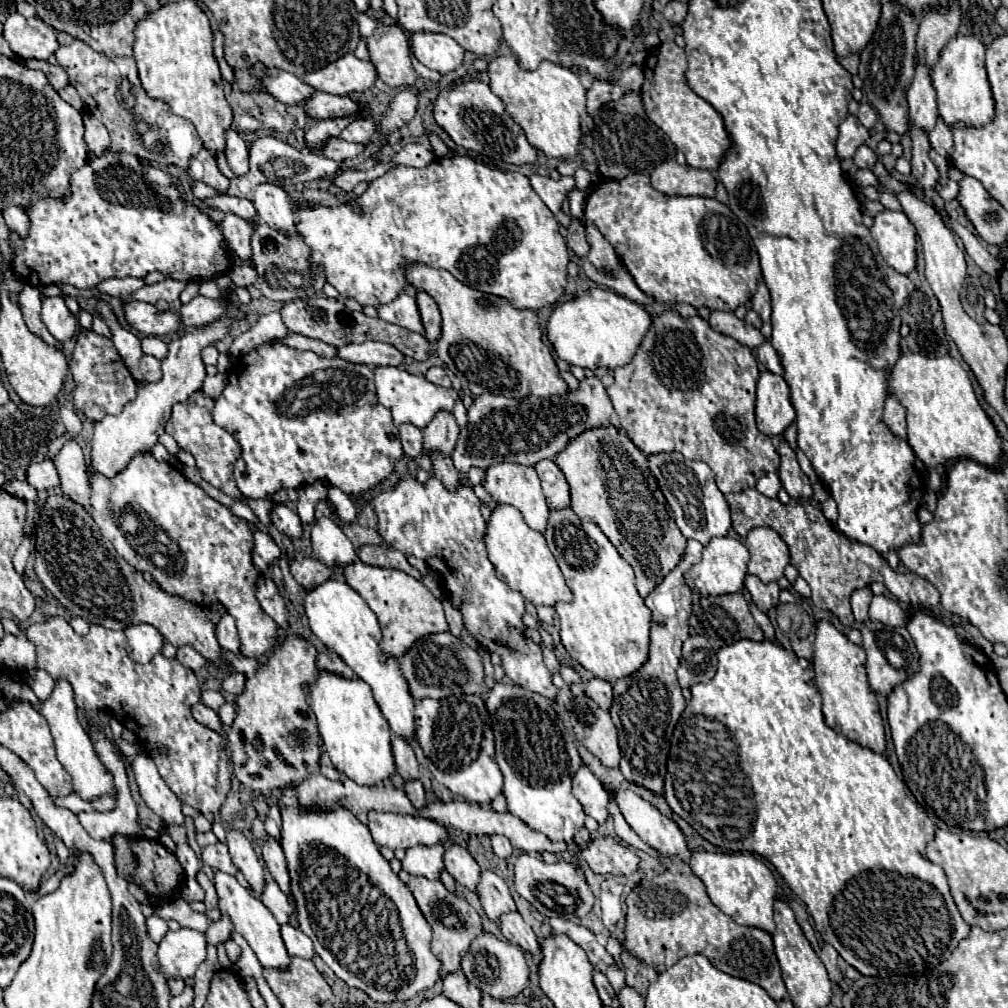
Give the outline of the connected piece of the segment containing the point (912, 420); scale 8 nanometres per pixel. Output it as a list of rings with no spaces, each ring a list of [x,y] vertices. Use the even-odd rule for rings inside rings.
[[[900,350],[900,358],[890,368],[888,396],[896,396],[906,408],[908,444],[926,466],[946,464],[956,458],[970,458],[994,466],[1000,456],[1002,440],[986,412],[980,408],[972,382],[960,362],[952,356],[928,358]]]

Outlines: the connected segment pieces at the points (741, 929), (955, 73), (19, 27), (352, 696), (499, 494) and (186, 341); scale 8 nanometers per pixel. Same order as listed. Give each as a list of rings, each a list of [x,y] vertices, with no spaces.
[[[664,872],[648,878],[630,892],[626,904],[626,948],[656,972],[670,968],[682,956],[704,954],[718,970],[756,982],[774,1000],[790,996],[780,976],[772,936],[760,928],[736,924],[712,904],[706,886],[694,874]]]
[[[956,36],[940,52],[940,60],[932,72],[932,84],[936,88],[938,112],[948,126],[952,126],[954,122],[982,126],[994,118],[994,100],[986,78],[984,52],[984,44],[974,36]]]
[[[18,12],[14,16],[8,16],[2,36],[10,44],[12,52],[20,58],[48,60],[58,48],[56,30],[44,24],[38,16],[24,18]]]
[[[318,670],[314,682],[302,686],[308,694],[308,704],[318,720],[318,730],[332,764],[358,784],[380,784],[394,772],[394,756],[390,746],[390,724],[382,716],[370,686],[360,680],[346,680],[334,672]]]
[[[502,462],[496,466],[490,466],[484,472],[484,482],[482,482],[484,490],[498,502],[498,504],[512,504],[514,508],[518,508],[526,520],[526,524],[532,530],[544,532],[546,528],[546,520],[548,520],[548,506],[540,488],[540,478],[536,474],[536,470],[532,466],[524,466],[524,464],[510,464],[510,462]]]
[[[224,298],[224,310],[226,312],[218,316],[218,320],[210,322],[204,328],[198,328],[192,334],[184,334],[182,338],[176,338],[168,344],[168,356],[162,360],[164,376],[160,382],[138,384],[136,398],[130,404],[126,404],[126,408],[120,414],[104,416],[100,422],[96,422],[92,440],[92,468],[110,478],[124,470],[134,454],[150,452],[150,448],[158,442],[158,436],[162,432],[162,420],[168,420],[172,414],[172,404],[186,402],[194,390],[202,388],[202,382],[206,378],[206,366],[200,356],[202,348],[222,340],[242,318],[248,318],[248,314],[240,310],[240,306],[232,298]]]

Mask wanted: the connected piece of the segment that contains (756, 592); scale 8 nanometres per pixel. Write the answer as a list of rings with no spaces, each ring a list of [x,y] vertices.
[[[748,574],[744,586],[750,590],[752,600],[756,602],[756,606],[758,606],[760,610],[768,612],[772,606],[778,604],[778,594],[780,594],[780,586],[778,586],[778,582],[770,582],[770,584],[766,584],[766,582],[758,580],[758,576]]]

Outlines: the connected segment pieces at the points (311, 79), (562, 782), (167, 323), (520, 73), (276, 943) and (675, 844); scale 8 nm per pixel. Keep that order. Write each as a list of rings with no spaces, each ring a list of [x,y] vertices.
[[[346,54],[336,62],[308,72],[302,82],[310,84],[318,92],[334,96],[348,96],[352,92],[368,90],[376,80],[376,68],[368,60],[358,60],[354,54]]]
[[[496,682],[488,692],[486,710],[490,712],[490,720],[492,720],[492,732],[496,742],[496,762],[504,776],[504,796],[508,800],[508,812],[518,816],[532,830],[546,834],[550,840],[570,842],[576,836],[576,832],[584,826],[584,820],[586,820],[582,804],[572,794],[572,778],[574,778],[574,772],[578,772],[578,768],[582,766],[582,758],[576,750],[572,734],[566,730],[566,726],[554,712],[552,702],[540,694],[528,692],[522,686]]]
[[[148,302],[124,304],[124,318],[132,328],[144,332],[146,336],[164,336],[180,328],[180,320],[174,312],[158,312],[156,306]]]
[[[510,54],[494,58],[488,66],[488,76],[490,76],[490,90],[504,102],[510,118],[524,130],[528,142],[536,150],[542,150],[548,158],[572,158],[578,152],[582,138],[582,120],[588,114],[586,114],[586,90],[572,70],[558,66],[554,62],[542,62],[538,70],[526,72],[518,64],[518,58]]]
[[[214,870],[214,886],[218,886],[218,910],[220,910],[220,914],[230,916],[234,930],[244,936],[244,940],[250,944],[250,948],[254,950],[260,964],[266,968],[286,968],[290,964],[290,956],[284,948],[284,942],[280,936],[280,926],[278,926],[276,918],[272,916],[272,912],[258,898],[254,898],[244,886],[240,886],[236,882],[236,878],[230,874]]]
[[[610,788],[608,790],[620,812],[624,814],[628,826],[662,856],[676,856],[682,862],[688,862],[690,850],[678,824],[658,812],[656,806],[646,802],[632,790]]]

